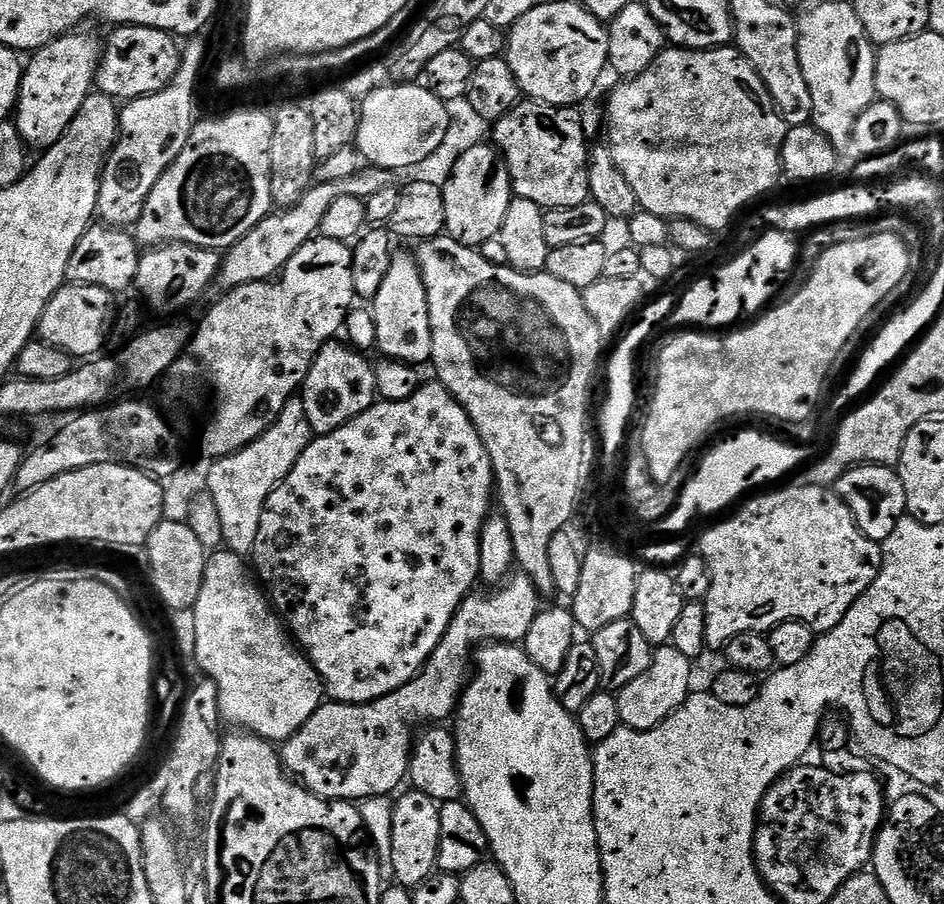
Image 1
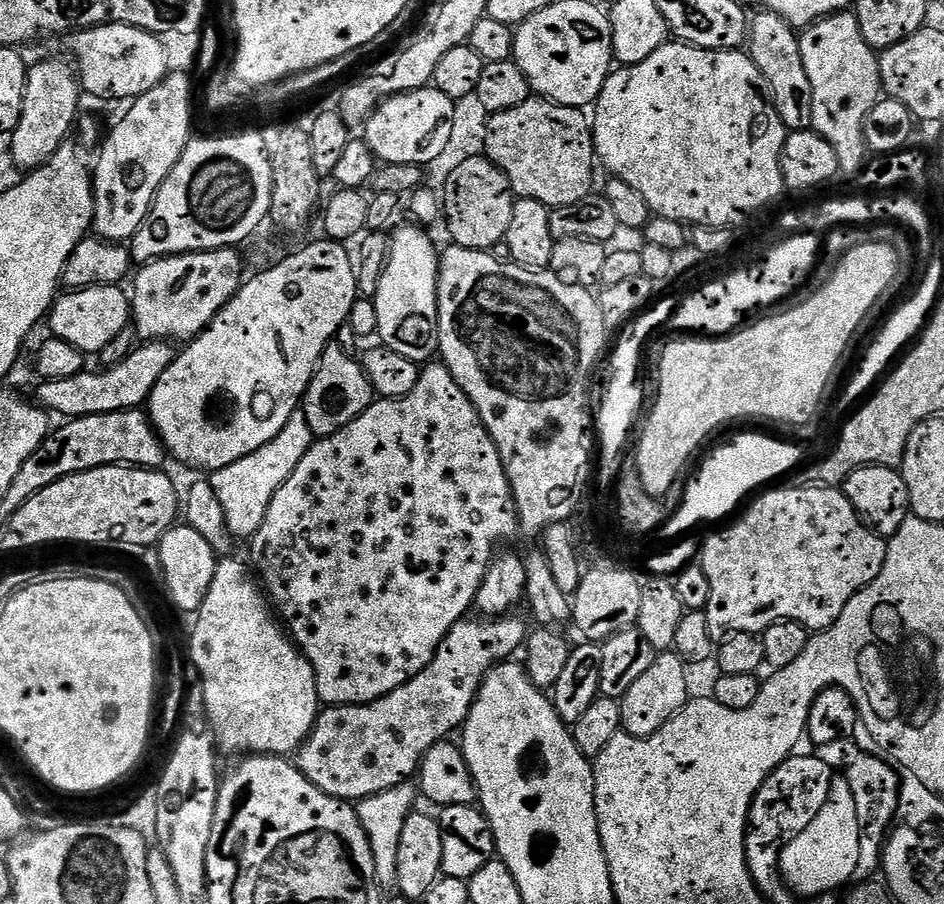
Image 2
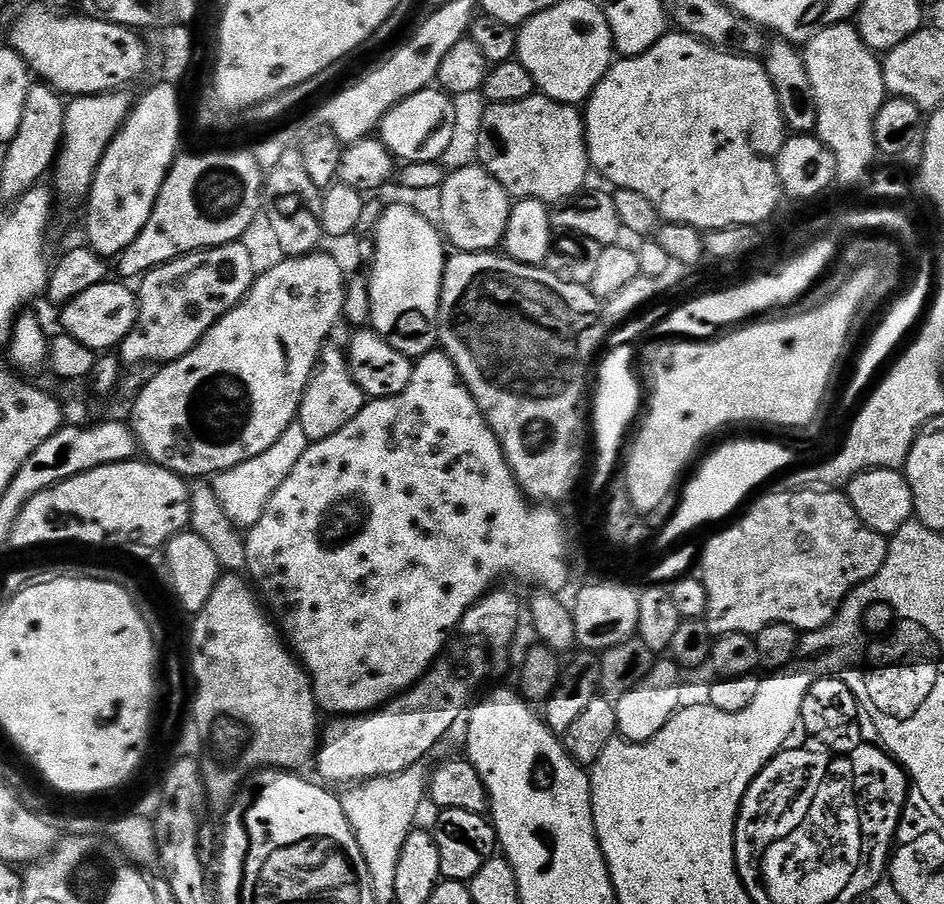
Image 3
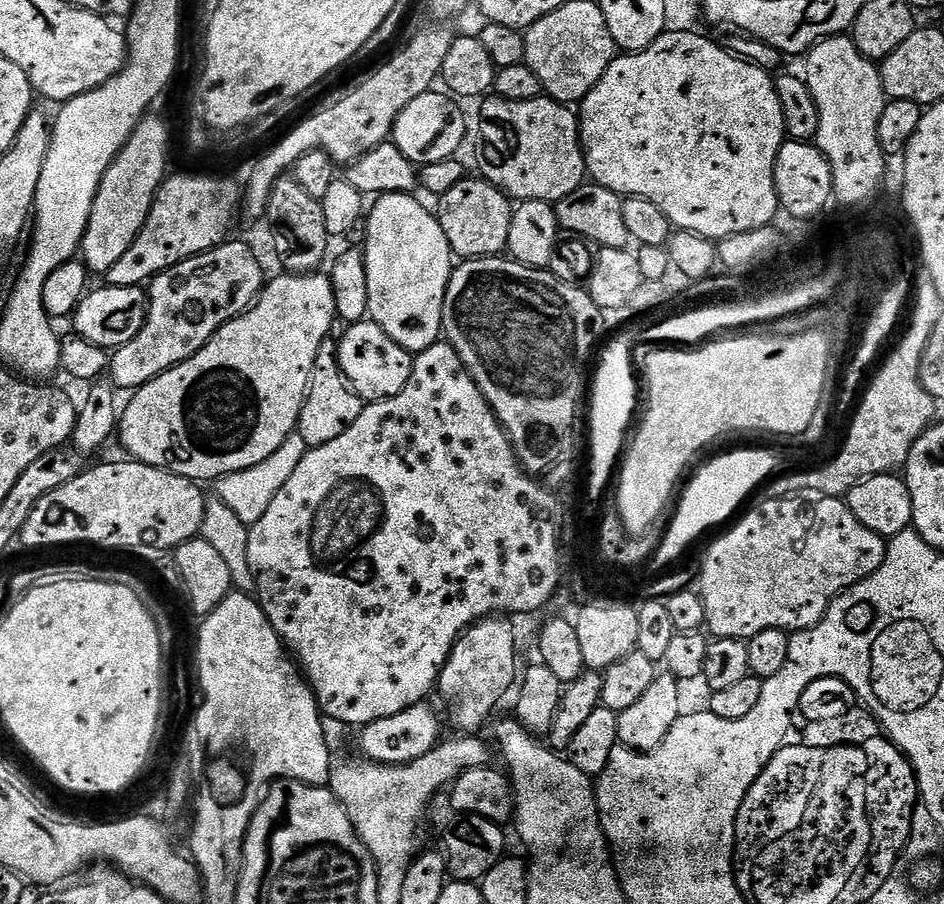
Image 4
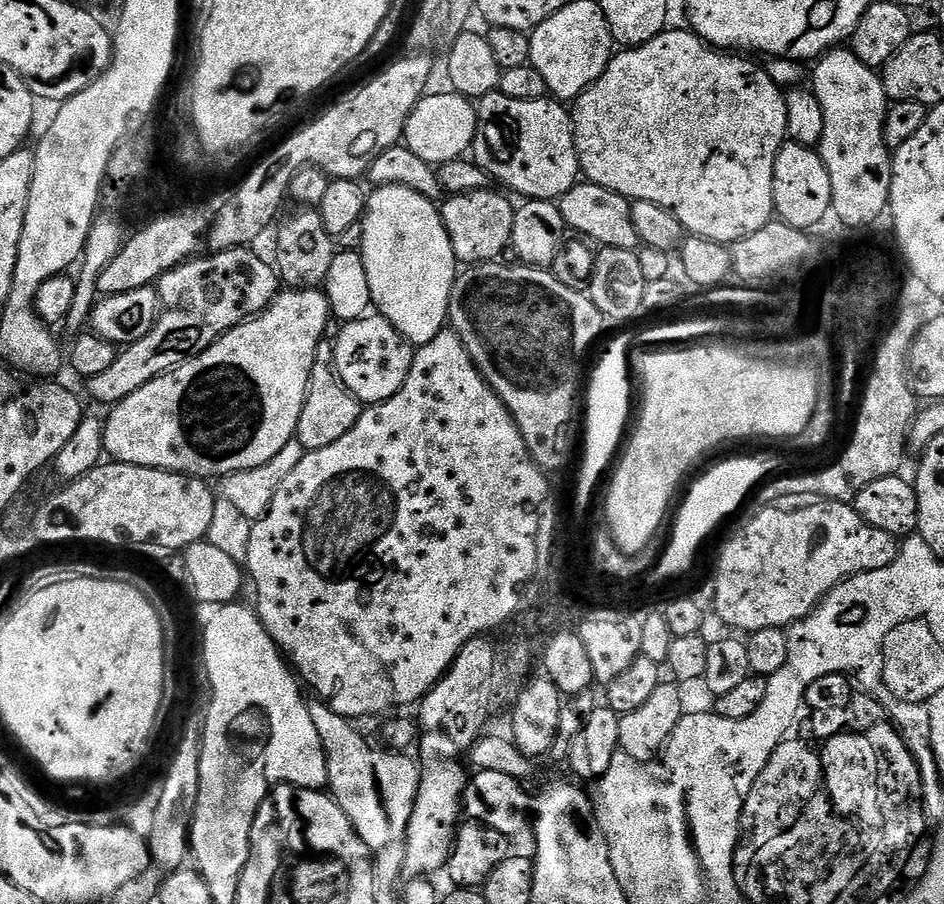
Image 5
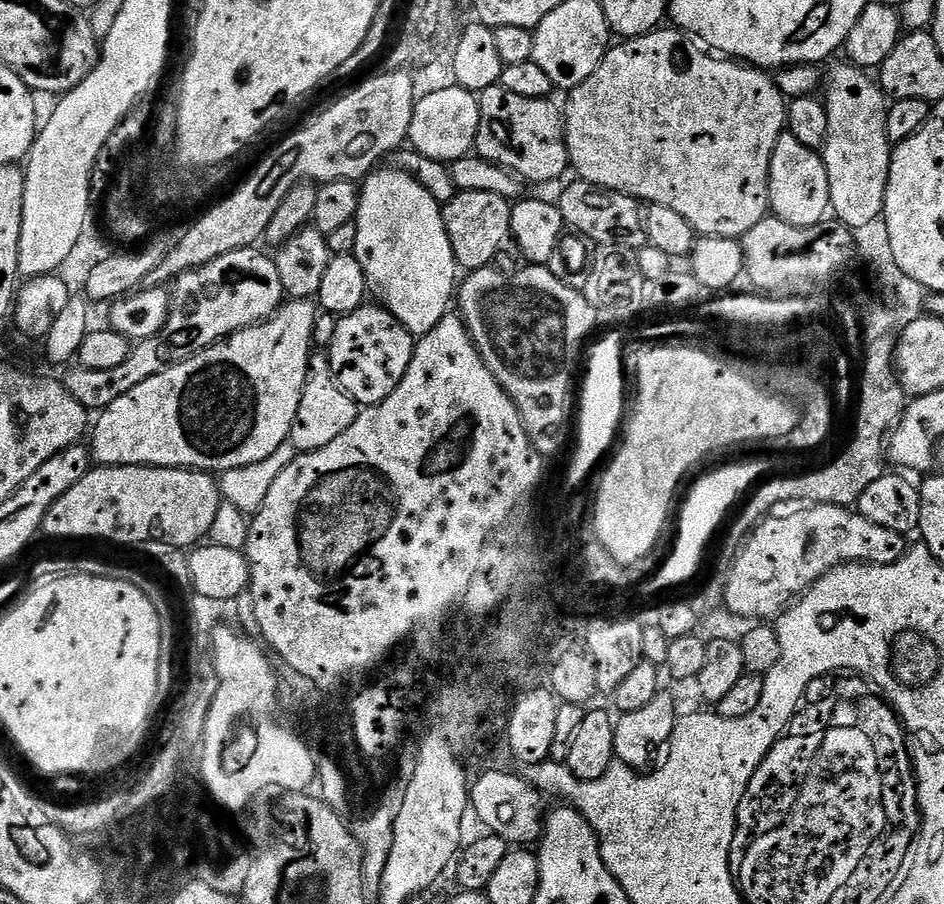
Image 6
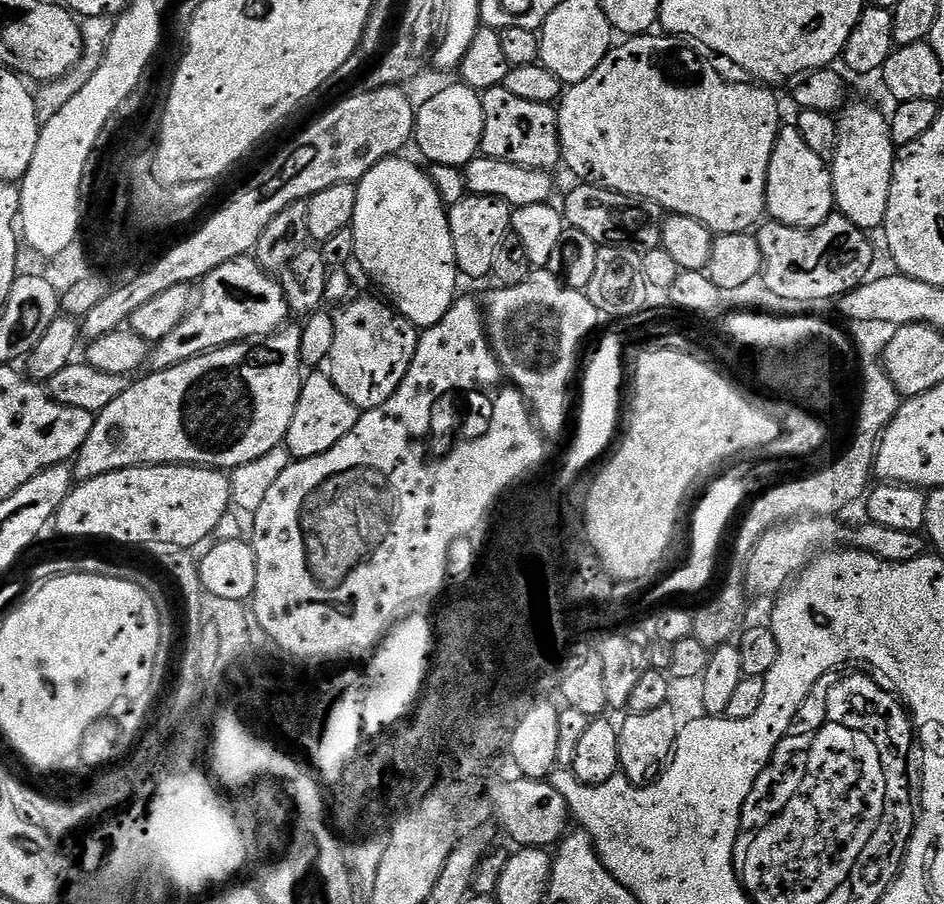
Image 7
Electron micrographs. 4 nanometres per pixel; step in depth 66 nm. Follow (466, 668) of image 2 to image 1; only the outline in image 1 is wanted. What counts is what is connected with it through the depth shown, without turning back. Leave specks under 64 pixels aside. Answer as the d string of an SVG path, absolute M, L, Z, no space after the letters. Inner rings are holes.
M523 574L513 575L495 590L484 591L488 592L482 593L481 596L469 594L461 602L446 634L442 634L442 642L434 646L430 658L419 674L410 682L406 682L406 686L378 698L372 704L321 703L320 708L314 710L314 714L310 714L308 721L293 736L283 741L279 753L285 769L309 792L321 796L324 800L363 802L372 800L375 796L391 797L392 791L403 780L405 783L409 779L408 768L412 764L414 747L412 727L415 724L432 726L437 722L444 722L447 716L449 719L455 713L458 701L470 680L470 661L473 659L474 649L490 644L520 644L526 638L526 634L530 634L530 626L542 610L542 594L529 576Z

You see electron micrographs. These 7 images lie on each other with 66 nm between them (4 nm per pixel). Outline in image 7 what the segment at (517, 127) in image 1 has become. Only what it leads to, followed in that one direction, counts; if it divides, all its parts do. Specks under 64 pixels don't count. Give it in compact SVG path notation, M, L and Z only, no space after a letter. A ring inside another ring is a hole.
M502 86L487 88L482 97L482 113L485 115L485 129L481 138L483 155L510 162L514 166L541 170L552 170L555 164L561 163L558 122L553 105L526 102Z

